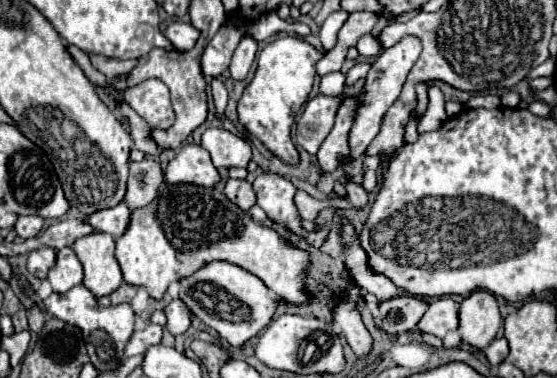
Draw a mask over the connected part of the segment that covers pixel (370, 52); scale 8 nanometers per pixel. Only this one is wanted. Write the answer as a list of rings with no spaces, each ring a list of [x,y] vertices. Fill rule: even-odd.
[[[363,35],[363,37],[357,41],[357,51],[359,51],[361,57],[373,59],[375,53],[379,51],[379,45],[377,45],[377,41],[375,41],[371,35]]]

